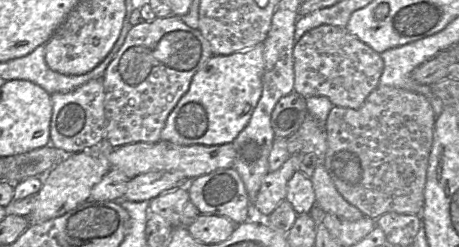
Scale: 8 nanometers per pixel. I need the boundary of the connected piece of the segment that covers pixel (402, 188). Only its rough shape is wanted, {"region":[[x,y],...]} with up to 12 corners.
{"region":[[381,84],[334,106],[324,165],[374,220],[420,216],[435,121]]}

